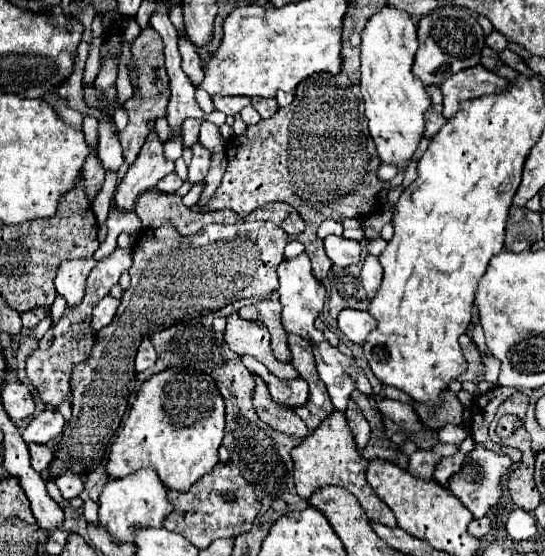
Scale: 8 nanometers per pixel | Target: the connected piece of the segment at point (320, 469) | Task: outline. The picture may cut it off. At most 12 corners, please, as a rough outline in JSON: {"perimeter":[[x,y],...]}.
{"perimeter":[[326,416],[294,450],[300,498],[326,484],[352,492],[370,520],[396,526],[366,482],[346,416]]}

